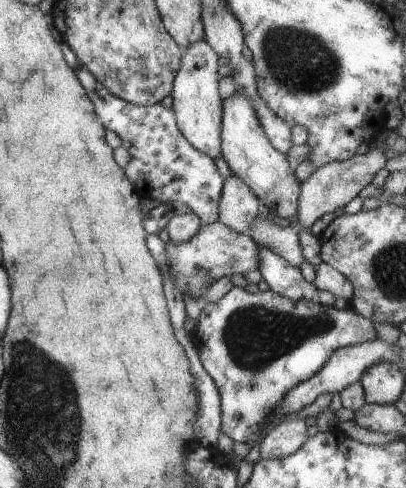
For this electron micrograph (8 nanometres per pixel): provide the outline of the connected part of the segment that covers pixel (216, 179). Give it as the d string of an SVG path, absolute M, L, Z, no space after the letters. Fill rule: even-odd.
M81 65L74 72L93 102L101 125L107 132L116 133L121 138L122 146L127 149L130 159L123 171L135 186L137 195L141 199L157 199L167 205L181 201L199 217L202 225L216 222L223 177L215 166L215 160L197 151L185 139L177 125L174 109L165 107L161 102L150 106L130 104L114 96L86 67Z

